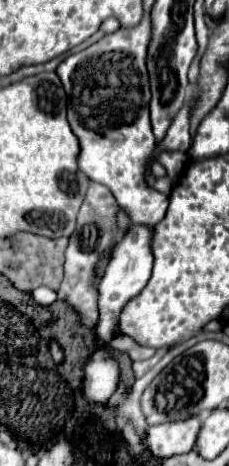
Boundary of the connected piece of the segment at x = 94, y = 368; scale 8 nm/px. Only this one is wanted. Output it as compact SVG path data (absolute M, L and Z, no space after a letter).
M97 349L85 365L83 395L95 403L107 403L115 393L119 383L119 367L111 355L103 349Z

